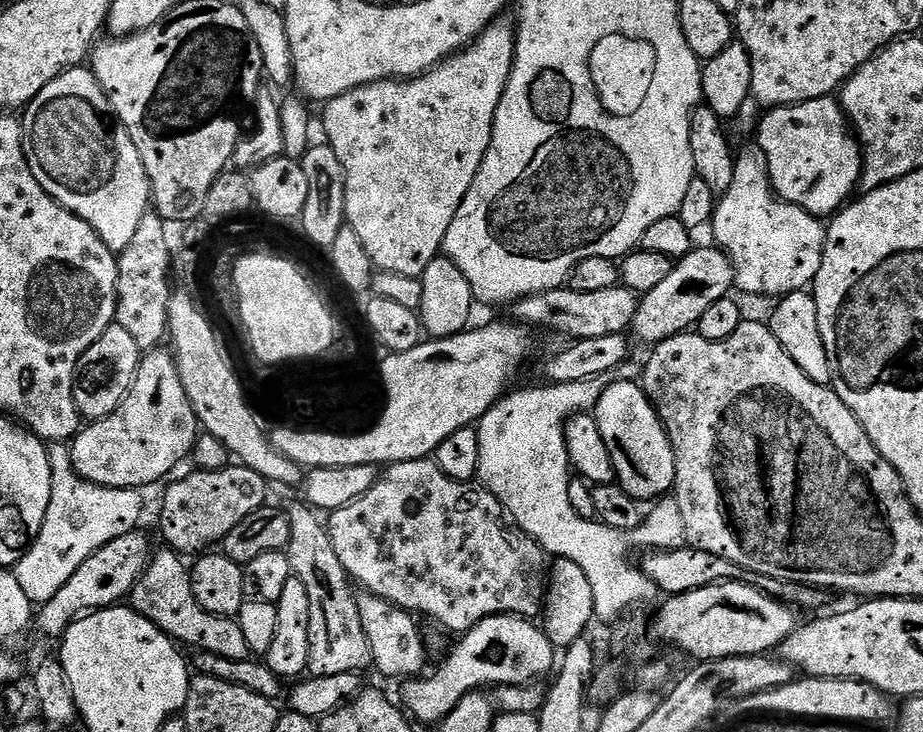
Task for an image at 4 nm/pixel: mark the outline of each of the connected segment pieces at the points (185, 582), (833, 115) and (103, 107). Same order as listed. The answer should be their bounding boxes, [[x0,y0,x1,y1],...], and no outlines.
[[130,550,249,660],[754,96,863,218],[23,66,152,254]]

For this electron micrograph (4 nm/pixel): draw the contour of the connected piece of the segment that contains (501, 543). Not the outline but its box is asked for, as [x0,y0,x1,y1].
[326,459,550,633]

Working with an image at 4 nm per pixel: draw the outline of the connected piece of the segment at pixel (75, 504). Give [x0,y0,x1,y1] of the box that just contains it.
[14,442,144,606]

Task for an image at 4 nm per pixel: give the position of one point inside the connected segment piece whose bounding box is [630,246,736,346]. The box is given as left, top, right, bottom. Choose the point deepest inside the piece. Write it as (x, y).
(703, 276)

